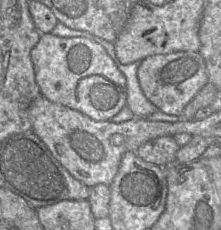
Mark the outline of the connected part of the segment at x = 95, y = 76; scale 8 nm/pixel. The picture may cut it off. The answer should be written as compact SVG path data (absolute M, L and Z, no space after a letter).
M43 33L34 46L30 53L31 61L33 63L35 80L40 89L40 94L50 102L62 105L64 107L70 108L72 110L78 111L85 116L89 117L95 121L109 121L114 115L116 115L125 105L126 105L126 79L125 76L120 72L120 70L115 65L113 59L108 55L104 47L100 44L84 38L84 37L59 37L53 35L52 33Z

